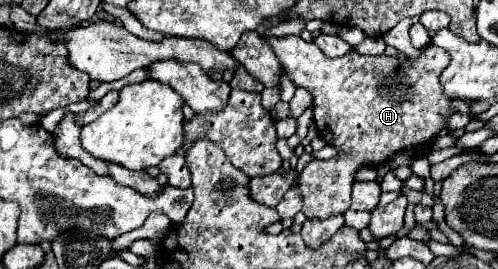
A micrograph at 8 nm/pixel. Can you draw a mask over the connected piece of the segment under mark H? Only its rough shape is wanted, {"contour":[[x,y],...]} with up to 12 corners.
{"contour":[[264,38],[344,154],[298,178],[306,218],[350,208],[354,172],[428,142],[452,114],[418,60],[324,56]]}

